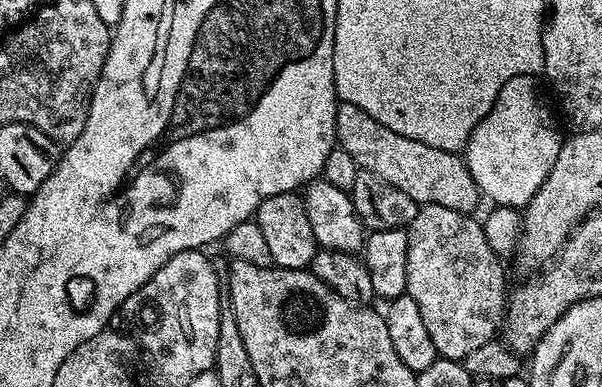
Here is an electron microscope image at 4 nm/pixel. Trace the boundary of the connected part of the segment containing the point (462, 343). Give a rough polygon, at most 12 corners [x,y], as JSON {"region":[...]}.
{"region":[[444,205],[407,228],[407,294],[438,356],[487,345],[507,306],[485,228]]}

